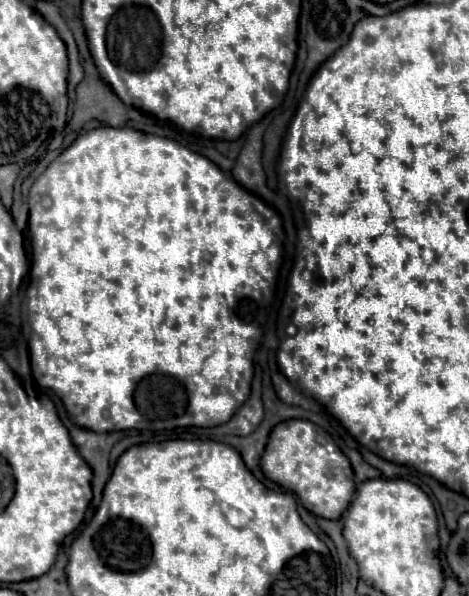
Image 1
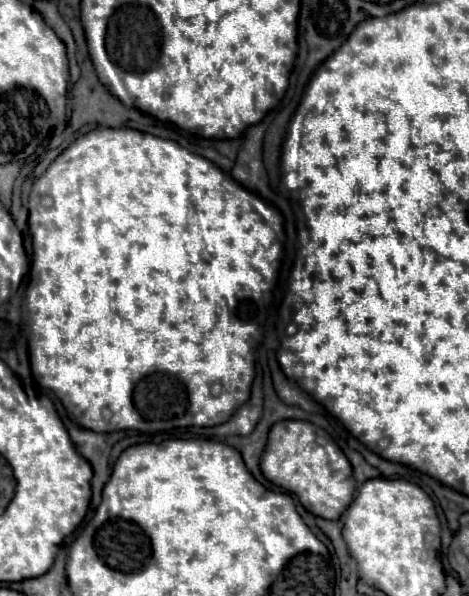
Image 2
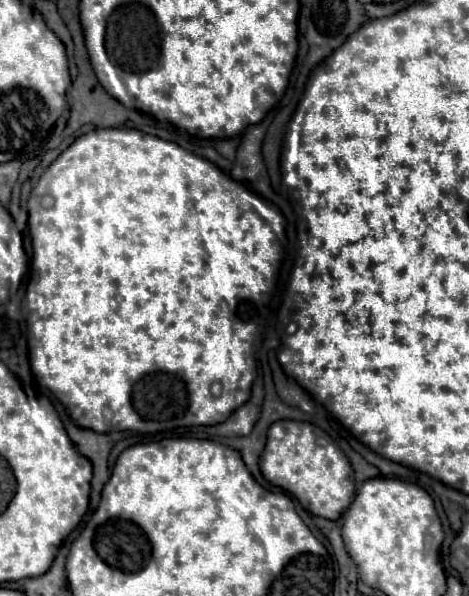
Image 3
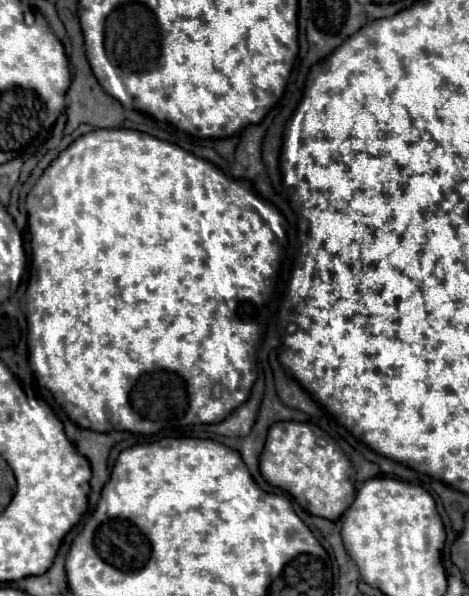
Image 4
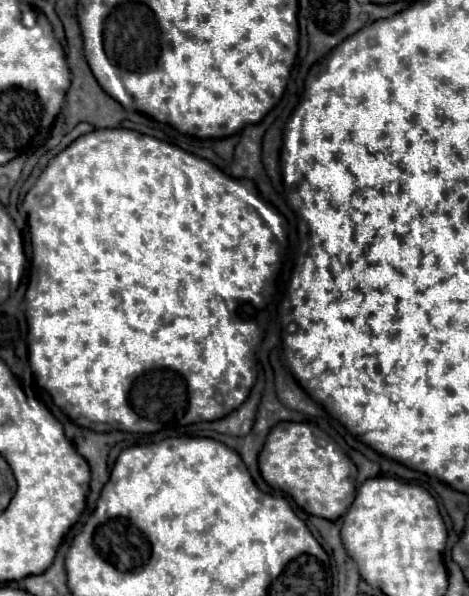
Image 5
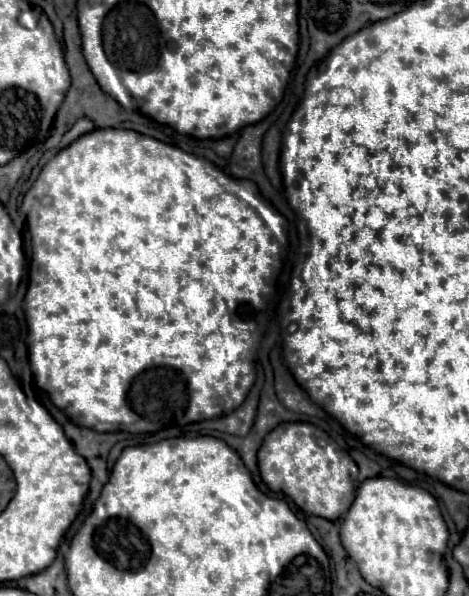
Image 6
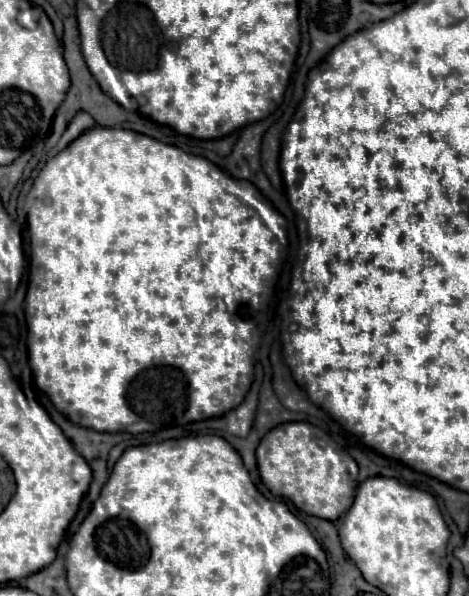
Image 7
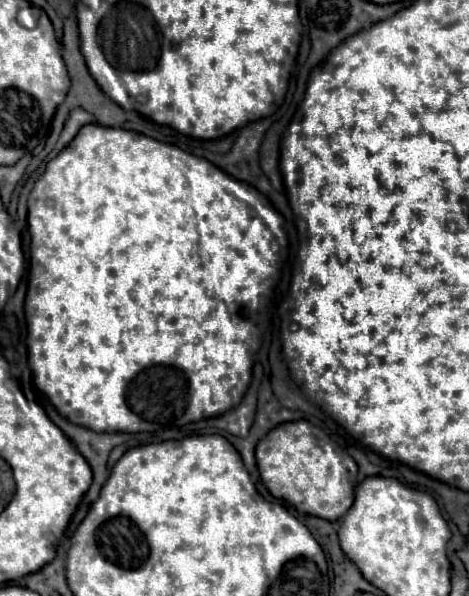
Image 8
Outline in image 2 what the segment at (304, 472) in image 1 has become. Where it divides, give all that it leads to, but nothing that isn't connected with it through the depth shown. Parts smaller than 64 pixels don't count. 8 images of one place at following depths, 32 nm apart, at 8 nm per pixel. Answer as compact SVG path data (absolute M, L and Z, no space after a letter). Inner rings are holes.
M304 420L276 422L260 460L262 474L280 488L298 496L300 504L314 516L338 520L354 498L354 476L347 457L321 428ZM332 466L332 468L330 468Z

